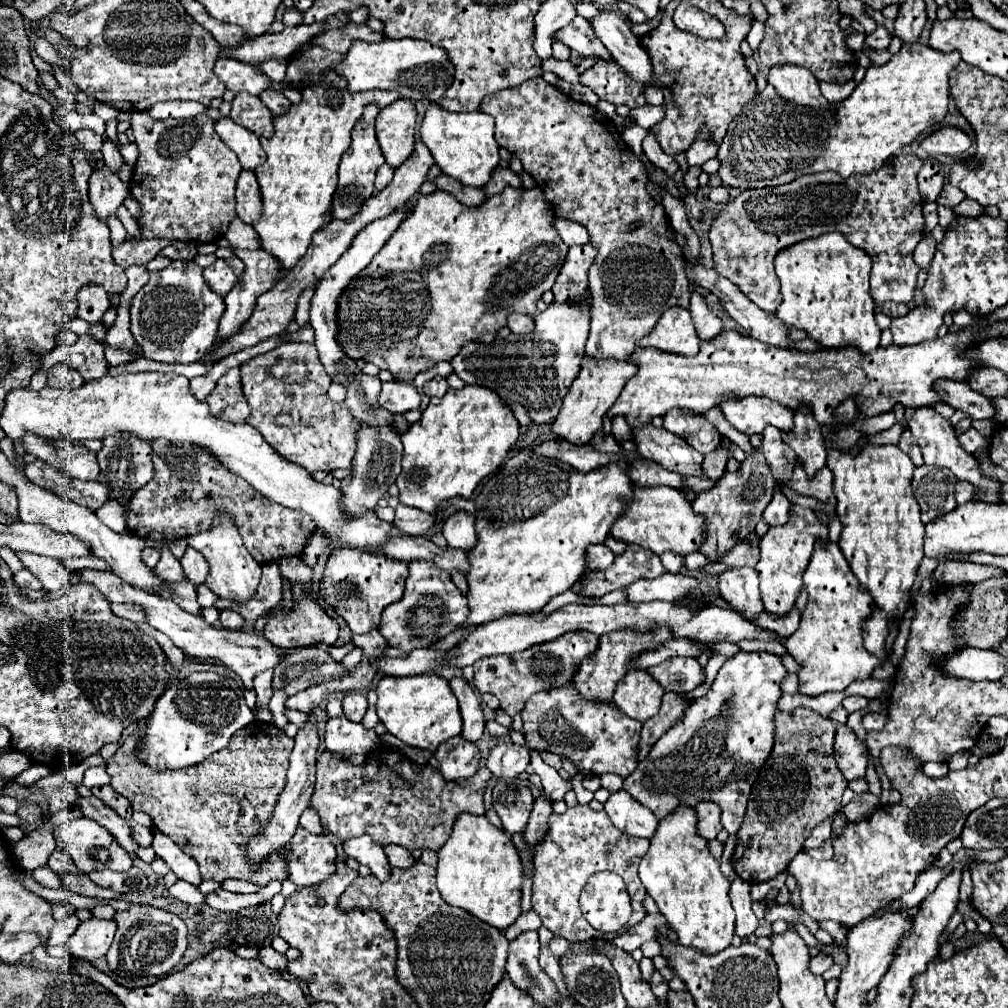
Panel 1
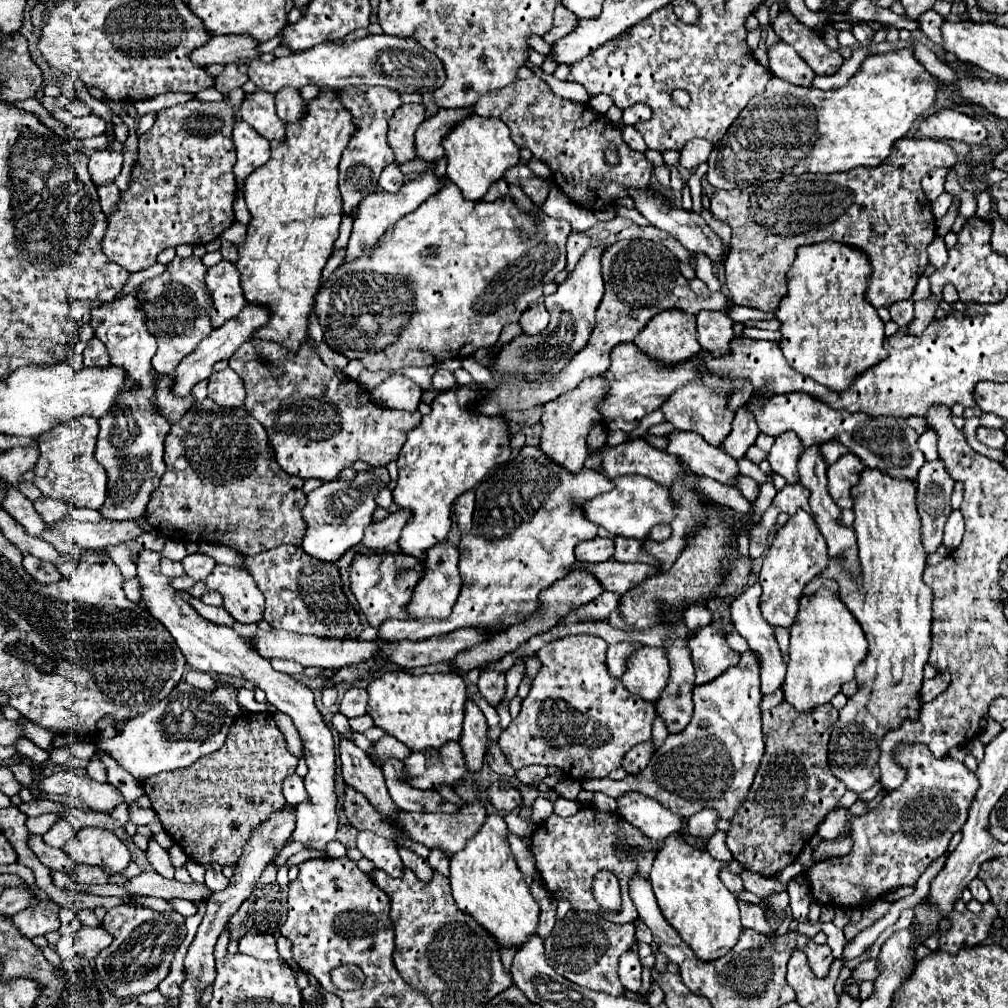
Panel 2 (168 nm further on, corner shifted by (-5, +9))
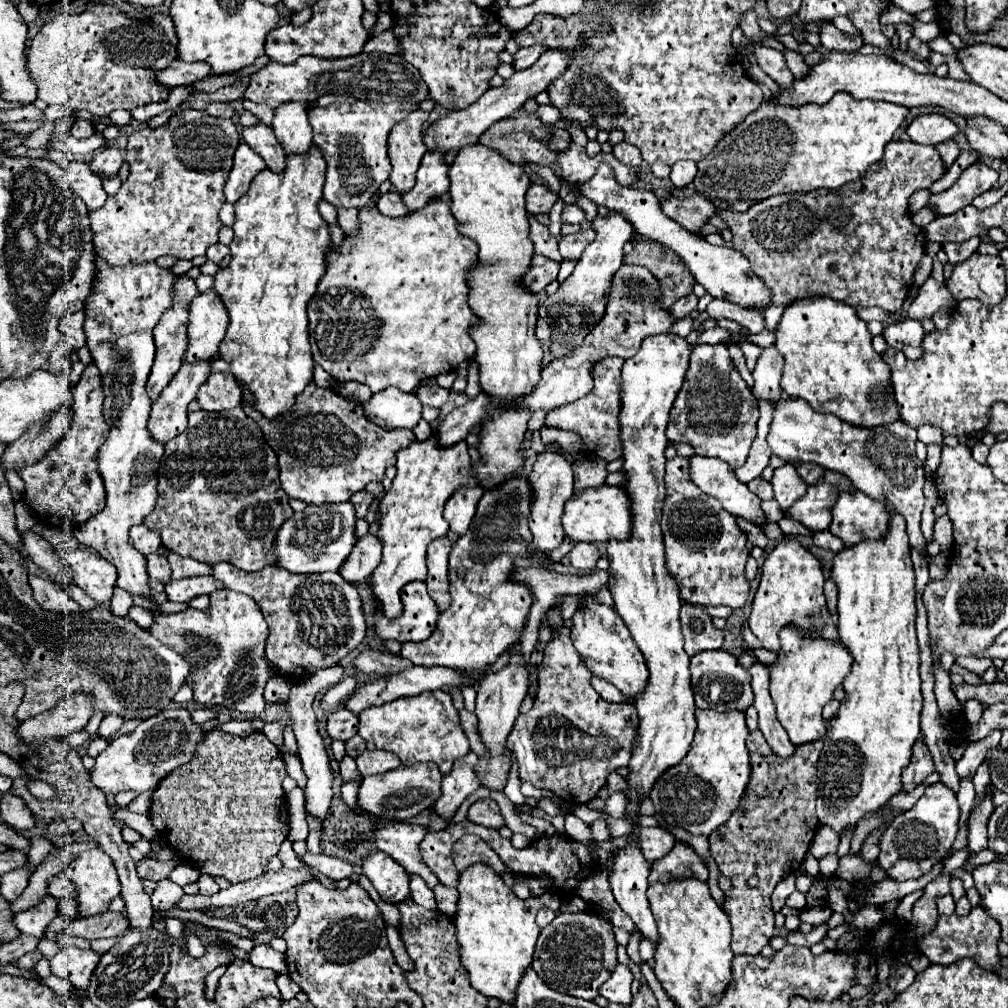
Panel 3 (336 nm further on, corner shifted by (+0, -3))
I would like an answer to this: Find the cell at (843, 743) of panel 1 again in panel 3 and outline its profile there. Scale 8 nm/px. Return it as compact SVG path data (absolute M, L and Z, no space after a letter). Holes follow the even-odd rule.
M888 510L890 526L880 540L860 540L860 544L844 546L830 570L830 580L838 586L838 634L854 656L852 672L844 680L846 698L840 702L836 716L828 726L828 742L824 742L818 760L818 820L842 832L866 812L880 810L892 794L900 792L900 772L908 766L912 744L920 738L920 648L916 644L916 582L910 560L910 544L906 524L900 514Z

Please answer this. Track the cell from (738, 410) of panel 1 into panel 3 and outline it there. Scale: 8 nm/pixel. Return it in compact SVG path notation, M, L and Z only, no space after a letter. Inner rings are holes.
M782 398L776 402L766 440L772 454L778 458L792 464L816 462L826 470L840 472L848 476L858 490L884 502L888 508L892 506L892 510L898 512L908 524L906 532L910 536L910 546L926 554L926 540L920 530L920 514L924 508L924 470L914 452L914 428L902 422L882 424L880 428L856 428L838 416L816 412L806 400Z

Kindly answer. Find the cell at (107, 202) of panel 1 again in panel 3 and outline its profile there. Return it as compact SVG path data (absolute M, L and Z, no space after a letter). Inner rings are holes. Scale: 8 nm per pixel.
M106 146L100 154L94 156L90 162L90 170L104 180L104 176L116 176L120 166L124 164L124 158L116 146Z

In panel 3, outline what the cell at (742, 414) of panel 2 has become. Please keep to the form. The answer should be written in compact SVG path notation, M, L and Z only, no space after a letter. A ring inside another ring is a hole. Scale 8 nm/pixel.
M774 346L762 350L762 354L756 362L756 368L752 370L752 376L754 376L752 396L756 400L776 402L778 398L784 398L784 390L780 388L782 356Z

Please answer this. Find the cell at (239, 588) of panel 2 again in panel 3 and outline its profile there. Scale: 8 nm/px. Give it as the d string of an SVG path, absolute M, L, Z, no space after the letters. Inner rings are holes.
M218 590L210 594L210 608L196 610L189 607L184 612L162 614L150 628L152 636L156 636L162 644L176 652L184 652L190 648L192 640L184 638L186 634L196 634L208 638L220 646L220 654L208 662L204 670L192 672L188 676L190 686L194 688L194 700L198 704L208 706L226 706L250 714L260 714L264 710L264 686L268 682L268 668L264 662L264 646L268 638L266 620L258 608L258 604L240 592Z

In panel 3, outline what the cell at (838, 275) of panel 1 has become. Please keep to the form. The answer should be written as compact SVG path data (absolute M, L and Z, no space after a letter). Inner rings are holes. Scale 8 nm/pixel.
M810 296L786 306L776 328L774 348L784 356L784 374L780 386L788 396L804 398L816 412L832 412L856 426L880 426L898 420L898 408L892 400L890 368L872 348L872 334L856 310L828 296Z

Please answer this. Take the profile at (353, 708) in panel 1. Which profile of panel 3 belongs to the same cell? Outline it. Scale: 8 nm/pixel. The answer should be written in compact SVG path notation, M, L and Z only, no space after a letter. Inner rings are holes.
M338 708L328 716L328 726L326 726L330 738L338 738L338 740L348 740L358 732L358 716L354 712L350 712L348 708Z

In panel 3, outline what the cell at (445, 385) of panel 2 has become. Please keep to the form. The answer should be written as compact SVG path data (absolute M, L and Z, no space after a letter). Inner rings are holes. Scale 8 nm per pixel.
M434 384L434 386L418 386L418 388L416 388L416 396L420 398L422 404L434 406L434 408L442 408L442 406L446 404L450 392Z

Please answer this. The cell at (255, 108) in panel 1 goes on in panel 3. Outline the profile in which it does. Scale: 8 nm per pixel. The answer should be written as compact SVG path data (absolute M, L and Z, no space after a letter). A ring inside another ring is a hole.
M258 120L254 126L248 126L242 130L242 138L248 146L252 146L254 152L258 152L266 160L266 166L270 170L274 170L274 172L284 170L286 152L280 148L280 142L276 140L276 136L268 124Z

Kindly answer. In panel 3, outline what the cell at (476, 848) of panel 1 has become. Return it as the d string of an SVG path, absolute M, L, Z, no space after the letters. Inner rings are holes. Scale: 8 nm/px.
M486 864L468 866L460 874L456 888L460 898L454 914L454 926L462 964L470 974L470 982L488 998L496 996L502 1002L512 1002L520 976L532 964L532 954L540 934L540 928L534 922L536 914L540 908L558 910L562 902L550 892L522 900Z

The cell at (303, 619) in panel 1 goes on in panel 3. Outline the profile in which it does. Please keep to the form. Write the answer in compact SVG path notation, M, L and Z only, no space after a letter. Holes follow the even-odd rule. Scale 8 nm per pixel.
M220 562L212 566L212 576L226 588L248 594L258 602L270 628L266 656L292 678L290 682L308 678L312 672L316 672L316 668L338 664L364 640L366 624L356 586L346 582L336 572L292 574L276 566L262 568L260 572L240 572L240 568Z

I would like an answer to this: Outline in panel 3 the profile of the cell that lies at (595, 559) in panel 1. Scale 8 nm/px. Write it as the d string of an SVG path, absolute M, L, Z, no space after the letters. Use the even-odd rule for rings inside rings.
M578 542L570 554L566 554L560 562L578 570L594 570L596 562L600 558L600 552L594 544L588 542Z

